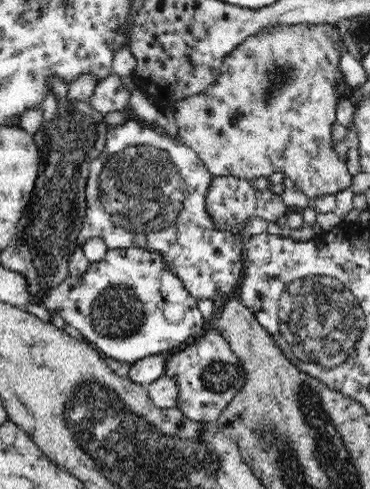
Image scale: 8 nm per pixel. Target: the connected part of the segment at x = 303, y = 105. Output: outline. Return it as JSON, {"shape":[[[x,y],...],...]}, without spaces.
{"shape":[[[332,23],[277,24],[274,27],[262,29],[256,35],[250,35],[230,55],[224,58],[216,81],[212,85],[209,85],[199,94],[190,95],[190,97],[180,99],[179,102],[175,103],[172,112],[179,129],[178,138],[198,155],[213,178],[232,177],[253,181],[258,177],[268,178],[273,173],[282,172],[286,178],[294,182],[296,188],[302,189],[302,193],[306,193],[306,196],[312,198],[322,195],[335,195],[338,191],[351,188],[353,176],[348,172],[345,159],[338,158],[336,146],[332,141],[332,126],[337,121],[336,104],[340,99],[349,99],[354,91],[354,88],[345,82],[345,77],[339,68],[338,43],[340,40],[342,39],[337,33],[336,26]]]}

